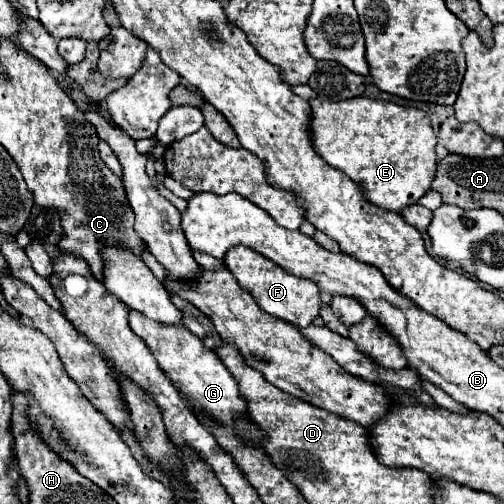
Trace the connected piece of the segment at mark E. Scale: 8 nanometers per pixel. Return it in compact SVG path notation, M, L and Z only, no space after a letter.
M354 97L348 101L322 101L310 99L312 107L312 141L322 159L346 173L350 179L364 185L364 195L378 207L388 211L402 211L414 205L432 187L432 177L436 175L436 135L430 125L426 111L416 107L402 107L390 101Z

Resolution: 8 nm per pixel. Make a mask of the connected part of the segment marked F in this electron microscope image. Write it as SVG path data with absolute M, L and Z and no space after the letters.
M232 247L226 257L224 257L224 265L228 267L228 271L236 277L236 281L240 283L240 287L244 287L246 291L252 293L254 301L270 315L284 319L296 327L308 327L314 317L320 311L320 291L316 287L316 283L304 279L304 277L292 277L288 271L284 271L280 265L272 263L270 259L264 259L260 253L256 251L248 251L248 247Z

